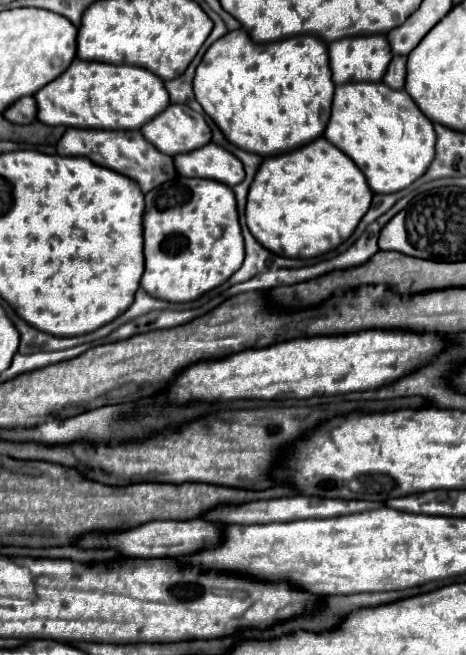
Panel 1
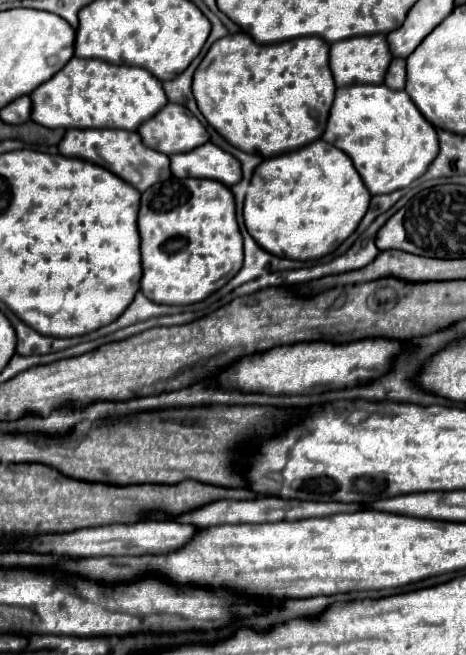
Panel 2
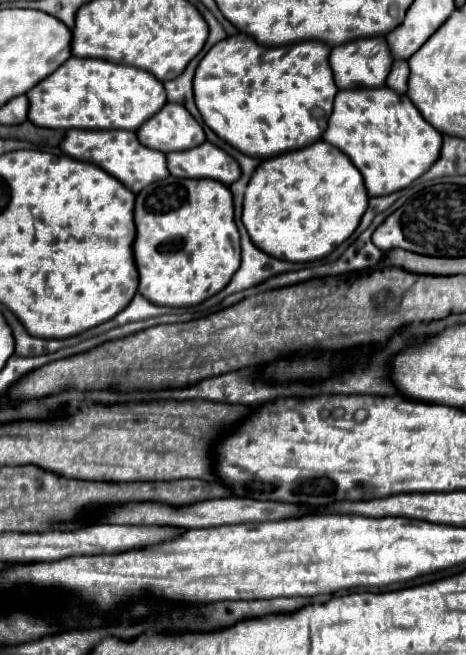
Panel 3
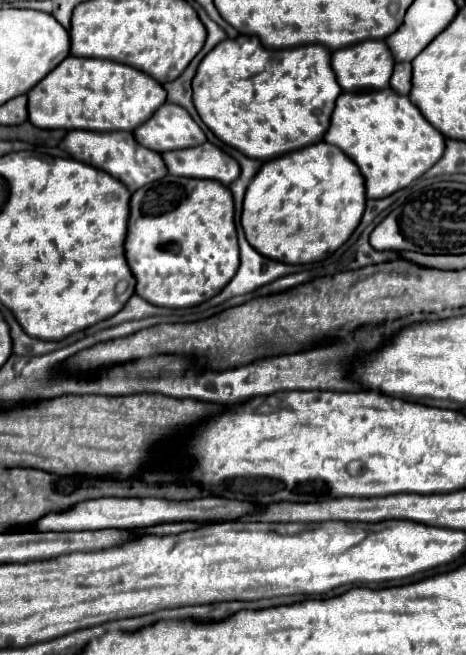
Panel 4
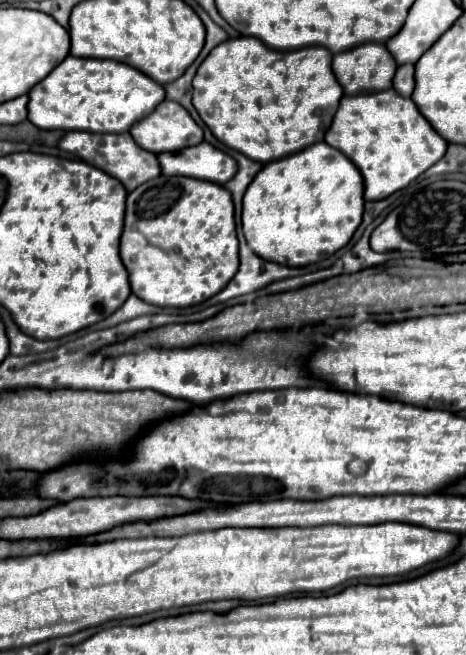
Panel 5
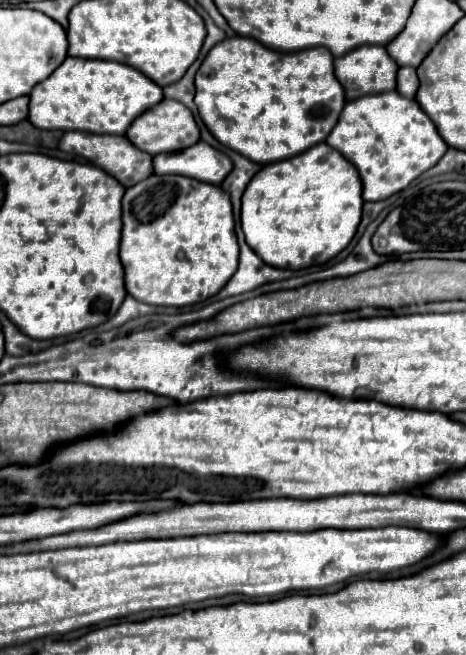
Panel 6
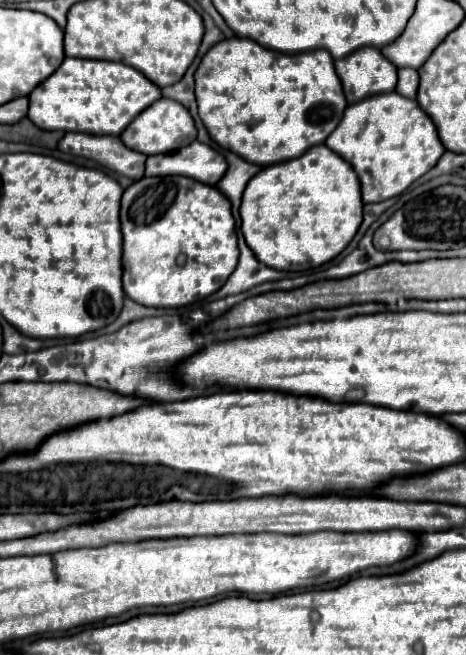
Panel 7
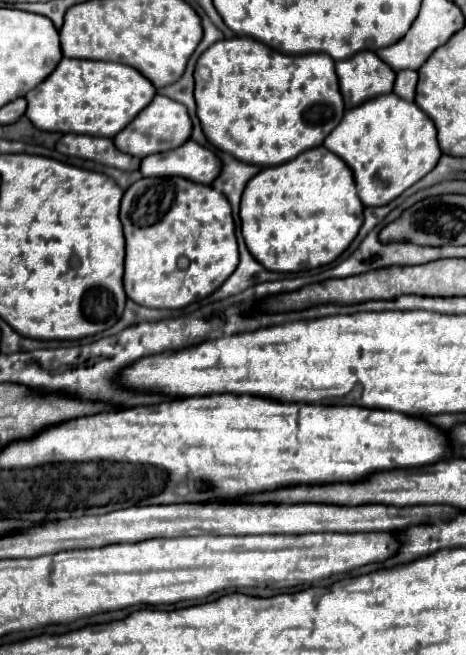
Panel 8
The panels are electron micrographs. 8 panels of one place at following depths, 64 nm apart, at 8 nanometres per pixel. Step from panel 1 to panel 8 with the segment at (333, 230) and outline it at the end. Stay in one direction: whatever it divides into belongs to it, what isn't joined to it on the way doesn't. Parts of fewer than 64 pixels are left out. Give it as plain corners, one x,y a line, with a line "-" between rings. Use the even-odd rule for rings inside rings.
318,146
302,152
296,156
296,160
260,170
246,184
244,200
240,204
242,236
252,256
256,256
256,260
260,260
260,264
266,268
272,268
272,272
302,272
334,262
356,238
364,222
362,212
364,206
356,194
356,184
350,168
336,154
328,152
324,146

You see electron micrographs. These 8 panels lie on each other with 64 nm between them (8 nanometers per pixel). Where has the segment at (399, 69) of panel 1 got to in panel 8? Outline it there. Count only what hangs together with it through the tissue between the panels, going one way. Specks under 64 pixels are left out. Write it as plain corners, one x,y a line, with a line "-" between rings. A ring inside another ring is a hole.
412,70
398,72
398,74
396,74
394,92
396,92
400,98
404,98
404,100
414,100
416,82
418,82
418,72
412,72

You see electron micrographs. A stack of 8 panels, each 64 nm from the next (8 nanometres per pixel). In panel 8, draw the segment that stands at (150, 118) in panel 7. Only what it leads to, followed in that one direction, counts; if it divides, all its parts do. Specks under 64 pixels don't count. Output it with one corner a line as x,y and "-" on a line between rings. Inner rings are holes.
156,94
152,104
148,104
148,108
144,108
144,112
140,112
140,116
132,120
132,124
128,124
122,132
114,136
114,142
116,148
120,148
120,152
128,152
130,156
136,158
146,158
156,152
168,152
172,148
178,148
180,144
190,140
190,134
192,134
192,122
186,108
176,100

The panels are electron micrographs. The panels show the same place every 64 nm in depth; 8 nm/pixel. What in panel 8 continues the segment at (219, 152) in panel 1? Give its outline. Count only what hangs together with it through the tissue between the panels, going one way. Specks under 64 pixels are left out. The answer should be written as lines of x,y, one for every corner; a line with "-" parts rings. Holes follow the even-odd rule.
194,140
184,142
172,152
146,156
140,164
142,176
184,176
198,184
212,184
220,172
220,160

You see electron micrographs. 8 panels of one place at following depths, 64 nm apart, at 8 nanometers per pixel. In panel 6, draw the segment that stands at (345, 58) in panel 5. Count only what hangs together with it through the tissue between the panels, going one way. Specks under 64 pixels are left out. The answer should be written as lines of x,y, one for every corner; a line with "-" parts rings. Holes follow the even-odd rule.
360,46
342,58
336,60
336,78
346,90
348,100
356,100
360,96
376,94
376,92
390,92
396,88
396,62
388,56
388,52
382,46

